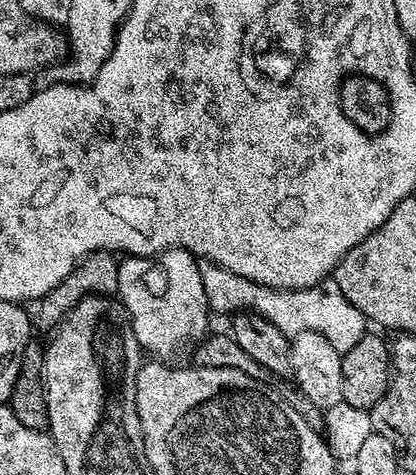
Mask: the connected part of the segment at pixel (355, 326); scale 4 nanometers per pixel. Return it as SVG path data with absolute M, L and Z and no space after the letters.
M200 259L201 282L205 285L205 298L208 309L215 312L255 312L261 318L273 322L281 334L288 338L301 334L302 332L316 332L329 342L339 353L353 350L357 342L361 342L363 336L368 335L369 321L366 316L341 294L341 286L337 286L334 278L323 280L308 288L293 288L284 290L281 288L270 288L261 286L257 282L249 282L249 278L241 278L241 274L233 274L233 270L225 270L220 264L211 260Z

